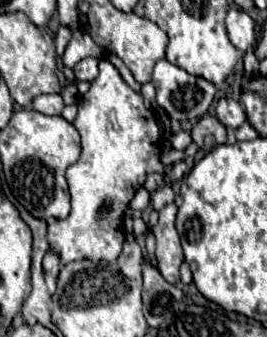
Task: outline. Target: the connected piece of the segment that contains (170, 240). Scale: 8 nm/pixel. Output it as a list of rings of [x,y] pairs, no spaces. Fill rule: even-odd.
[[[168,203],[166,207],[160,209],[160,219],[152,227],[152,233],[156,235],[156,261],[158,261],[158,271],[164,275],[166,281],[178,283],[180,281],[180,265],[184,261],[182,247],[180,247],[180,237],[174,227],[176,219],[176,203]]]

